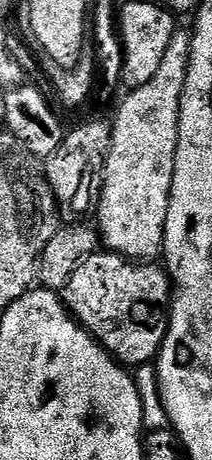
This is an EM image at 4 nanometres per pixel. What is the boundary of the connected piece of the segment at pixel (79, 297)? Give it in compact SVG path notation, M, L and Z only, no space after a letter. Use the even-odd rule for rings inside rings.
M99 252L88 256L72 280L68 280L64 291L64 306L79 323L84 322L89 337L99 342L113 358L118 359L123 366L135 368L145 362L153 363L157 359L162 342L170 327L170 303L172 301L172 287L170 276L158 264L147 264L142 260L131 260L123 254L113 252Z

